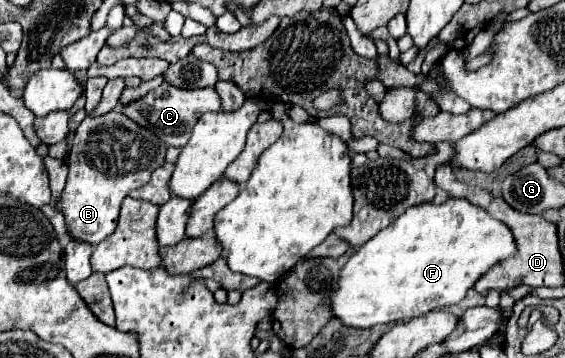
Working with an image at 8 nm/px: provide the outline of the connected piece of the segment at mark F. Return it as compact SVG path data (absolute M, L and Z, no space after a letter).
M449 198L439 206L429 202L407 208L389 228L359 246L341 268L339 286L329 302L331 312L347 328L411 320L461 302L485 270L513 252L509 228L463 198Z

